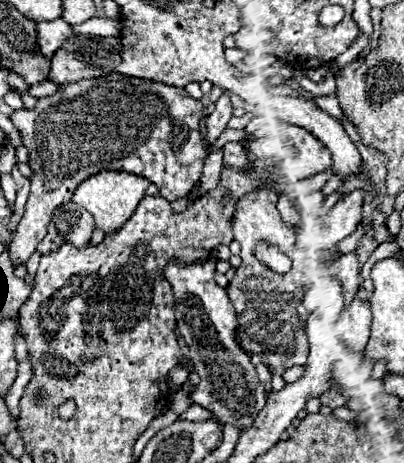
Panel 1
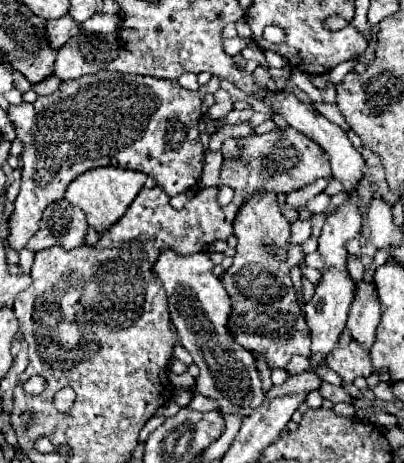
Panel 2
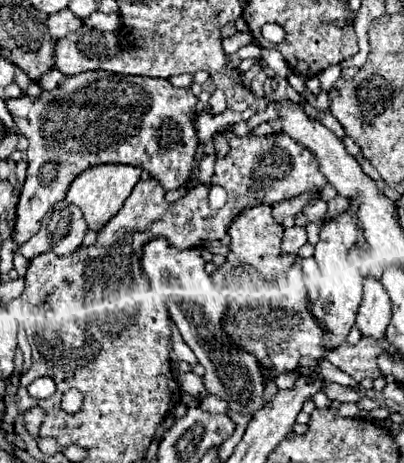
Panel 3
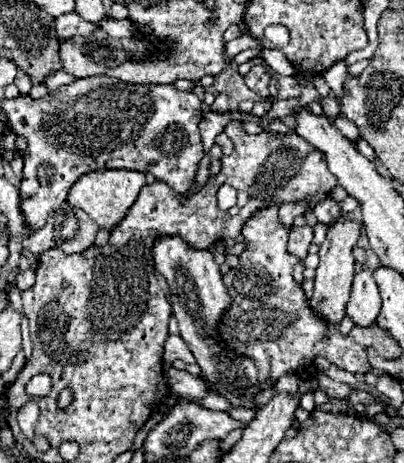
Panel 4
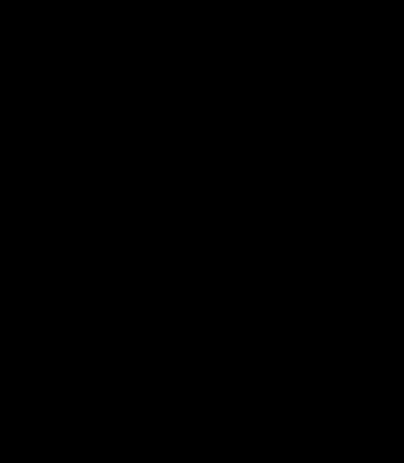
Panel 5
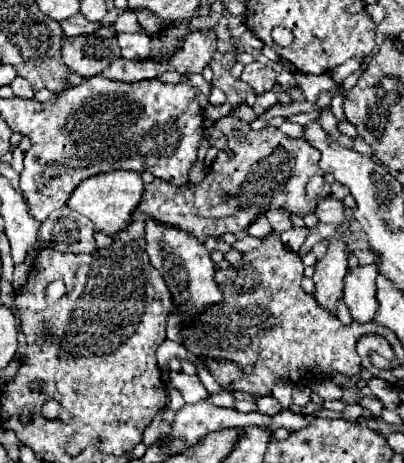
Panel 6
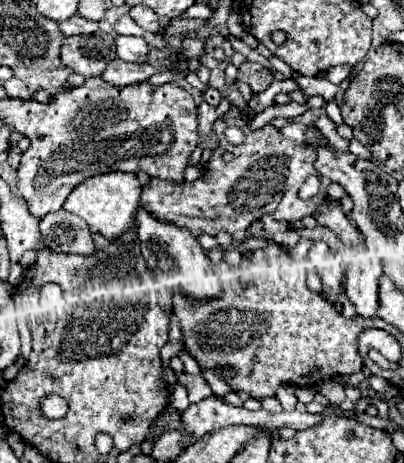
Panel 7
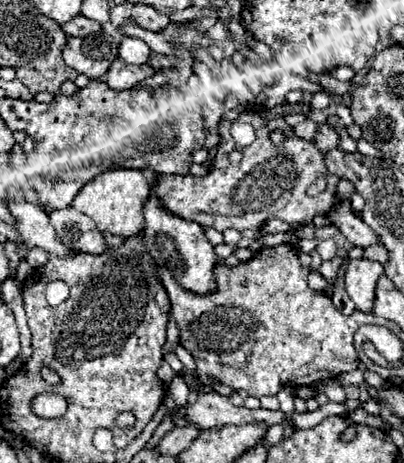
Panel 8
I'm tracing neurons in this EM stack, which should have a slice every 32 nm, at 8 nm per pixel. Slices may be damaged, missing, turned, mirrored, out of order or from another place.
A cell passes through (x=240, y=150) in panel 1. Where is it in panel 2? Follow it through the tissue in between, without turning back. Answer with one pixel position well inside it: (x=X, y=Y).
(x=231, y=149)

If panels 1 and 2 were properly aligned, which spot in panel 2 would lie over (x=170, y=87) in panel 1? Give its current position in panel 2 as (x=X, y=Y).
(x=164, y=81)

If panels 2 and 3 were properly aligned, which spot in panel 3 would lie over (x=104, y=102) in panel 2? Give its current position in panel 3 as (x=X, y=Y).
(x=102, y=98)

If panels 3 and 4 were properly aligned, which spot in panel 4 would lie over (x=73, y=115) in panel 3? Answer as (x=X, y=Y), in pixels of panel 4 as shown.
(x=73, y=117)

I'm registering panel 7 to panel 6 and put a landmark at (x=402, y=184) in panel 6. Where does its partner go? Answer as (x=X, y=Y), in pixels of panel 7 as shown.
(x=398, y=185)

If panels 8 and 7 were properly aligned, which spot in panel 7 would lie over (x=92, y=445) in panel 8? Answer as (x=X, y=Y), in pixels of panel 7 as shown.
(x=92, y=446)

